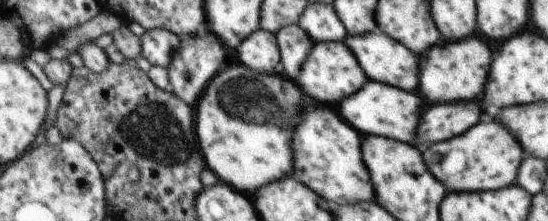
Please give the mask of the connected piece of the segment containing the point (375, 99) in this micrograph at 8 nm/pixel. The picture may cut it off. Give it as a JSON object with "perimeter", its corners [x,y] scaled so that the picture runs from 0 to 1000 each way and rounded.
{"perimeter":[[[673,357],[653,421],[631,439],[617,475],[620,475],[620,511],[624,511],[620,529],[631,538],[631,552],[661,615],[701,615],[714,633],[755,647],[763,661],[755,620],[759,620],[763,548],[766,548],[774,502],[770,493],[774,457],[763,421]]]}

